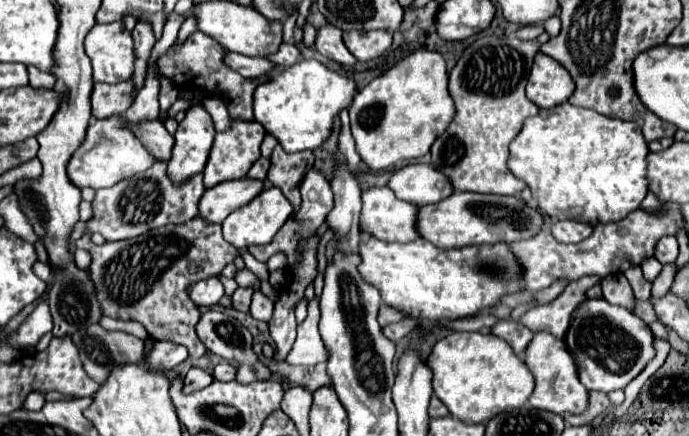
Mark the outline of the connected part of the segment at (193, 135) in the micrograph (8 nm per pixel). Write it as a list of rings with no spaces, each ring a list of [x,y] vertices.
[[[199,103],[189,107],[185,119],[177,127],[173,157],[167,163],[167,175],[175,181],[175,185],[179,185],[185,177],[203,171],[213,137],[215,127],[205,105]]]

